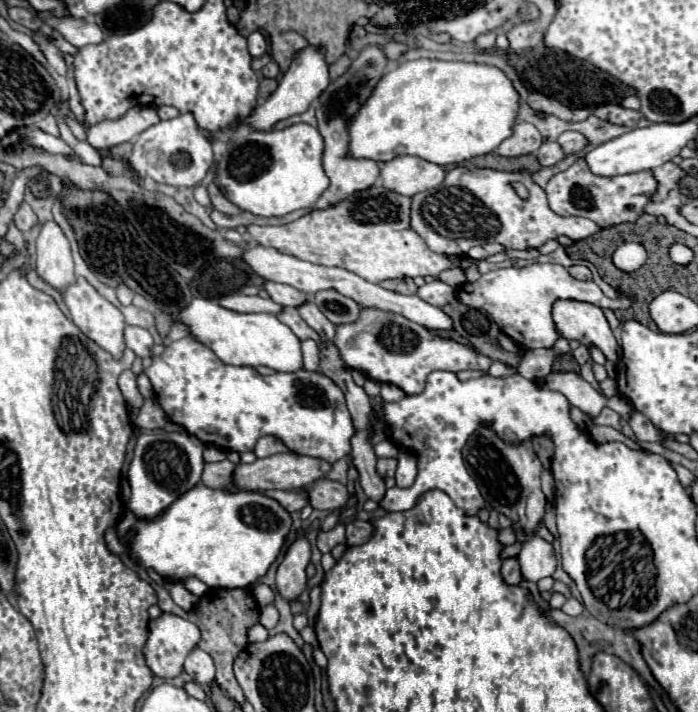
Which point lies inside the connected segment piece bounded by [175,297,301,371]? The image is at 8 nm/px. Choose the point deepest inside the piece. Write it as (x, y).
(256, 339)

